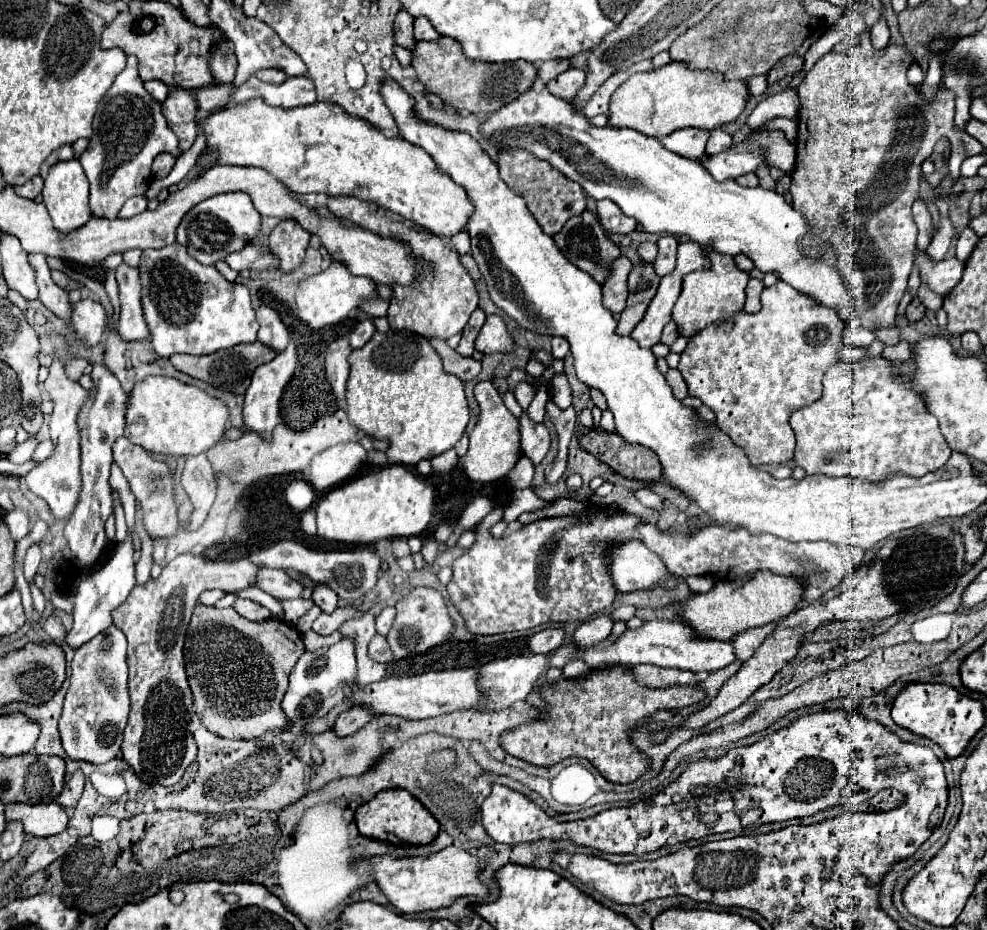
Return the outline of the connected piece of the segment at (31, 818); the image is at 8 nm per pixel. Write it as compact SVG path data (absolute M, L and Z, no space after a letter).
M52 802L52 804L8 804L6 806L6 820L20 822L28 836L56 836L68 826L66 810Z

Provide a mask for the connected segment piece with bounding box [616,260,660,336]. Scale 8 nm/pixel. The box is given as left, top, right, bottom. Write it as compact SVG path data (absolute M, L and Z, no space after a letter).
M638 262L630 274L628 274L628 300L626 308L620 314L616 334L628 336L634 326L642 320L644 312L648 310L650 300L656 294L656 288L660 284L660 276L654 272L654 266L648 262Z

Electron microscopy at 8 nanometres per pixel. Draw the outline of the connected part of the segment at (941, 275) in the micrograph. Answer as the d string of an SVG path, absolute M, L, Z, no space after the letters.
M918 254L914 264L920 266L922 282L926 282L928 288L940 296L946 296L960 282L965 268L965 263L956 257L941 260L934 266L926 254Z

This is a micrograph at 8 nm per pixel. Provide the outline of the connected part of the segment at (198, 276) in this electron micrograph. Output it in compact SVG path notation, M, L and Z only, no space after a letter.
M174 242L164 248L144 250L140 258L140 280L142 280L142 306L146 312L146 322L152 332L152 348L158 356L170 358L172 354L212 354L222 348L232 348L242 342L256 342L258 322L254 308L250 304L248 288L236 282L224 280L224 276L214 266L204 266L194 260L182 244Z

